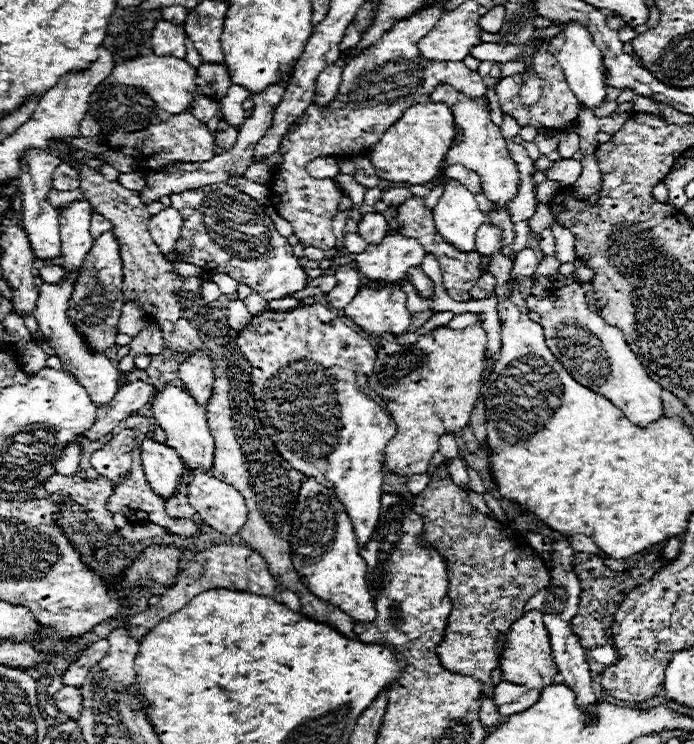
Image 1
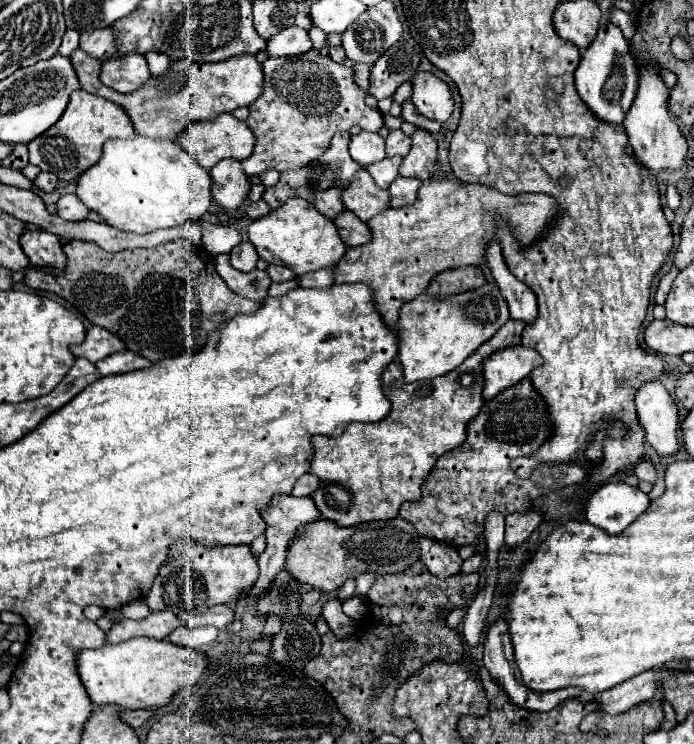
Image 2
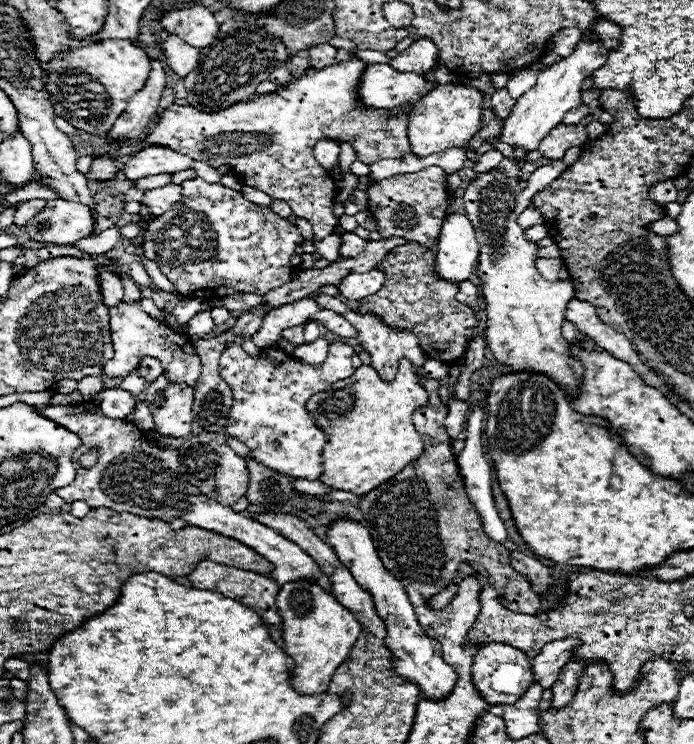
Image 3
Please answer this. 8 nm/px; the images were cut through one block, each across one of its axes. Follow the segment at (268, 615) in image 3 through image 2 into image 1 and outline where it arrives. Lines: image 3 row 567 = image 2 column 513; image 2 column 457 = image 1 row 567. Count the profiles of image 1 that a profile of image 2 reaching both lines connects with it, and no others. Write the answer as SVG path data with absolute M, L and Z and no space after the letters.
M220 544L220 546L210 546L208 550L196 554L192 562L186 562L184 568L180 570L180 574L176 576L176 584L170 586L162 594L162 600L156 606L148 606L144 612L130 618L128 626L130 626L132 636L134 638L144 636L160 620L182 610L196 594L200 594L204 590L212 590L212 588L228 588L228 590L244 590L244 592L252 592L252 594L262 594L262 596L274 598L280 604L286 604L288 608L292 608L296 612L300 610L298 596L272 578L272 574L268 572L268 564L264 562L264 558L258 552L252 552L252 548L248 548L246 544Z

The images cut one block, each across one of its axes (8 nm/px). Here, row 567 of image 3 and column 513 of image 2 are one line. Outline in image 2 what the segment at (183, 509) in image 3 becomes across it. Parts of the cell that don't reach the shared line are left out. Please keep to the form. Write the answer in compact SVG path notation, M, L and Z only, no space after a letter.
M492 240L486 248L486 262L488 268L500 288L500 294L504 296L504 300L508 302L510 308L510 316L514 320L524 320L524 322L534 322L538 310L536 310L536 296L534 292L522 282L518 280L506 266L500 244L496 240Z

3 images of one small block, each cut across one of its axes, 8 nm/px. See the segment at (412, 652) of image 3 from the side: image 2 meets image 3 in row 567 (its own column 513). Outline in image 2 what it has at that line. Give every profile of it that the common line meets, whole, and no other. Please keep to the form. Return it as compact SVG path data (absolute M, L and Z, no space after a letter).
M506 346L490 354L484 362L484 398L494 398L502 388L516 384L518 380L526 378L534 366L542 364L542 356L534 352L534 348Z

